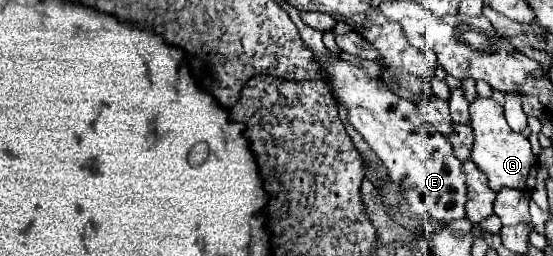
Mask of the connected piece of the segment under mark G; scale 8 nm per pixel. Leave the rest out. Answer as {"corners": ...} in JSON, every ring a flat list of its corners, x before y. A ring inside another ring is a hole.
{"corners":[[476,98,470,104,470,126,474,130,474,148,472,148,472,160,478,164,482,172,488,176,488,184,494,192,500,192,502,188,516,188,516,190,530,190,534,186,536,178,536,158,530,150,530,142,526,136,516,134,506,118,502,106,494,102,494,98]]}

